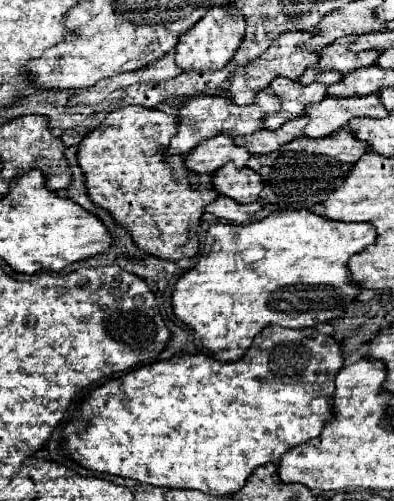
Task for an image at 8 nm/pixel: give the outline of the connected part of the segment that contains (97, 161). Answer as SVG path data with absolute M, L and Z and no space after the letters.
M125 106L107 114L77 148L89 200L107 210L129 232L139 250L169 262L197 254L199 218L205 206L217 198L209 174L191 176L183 168L183 156L165 154L175 132L177 116L143 106Z

